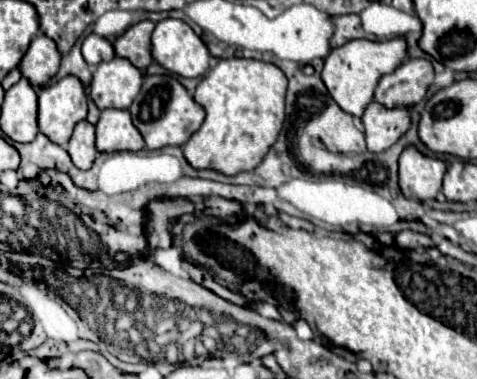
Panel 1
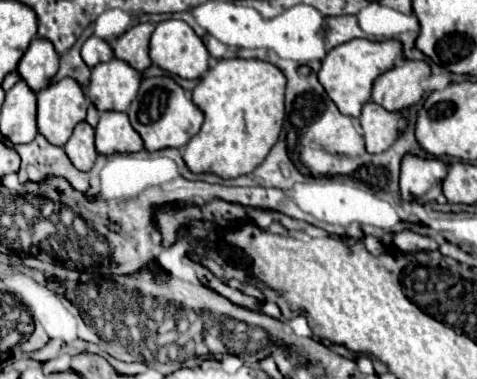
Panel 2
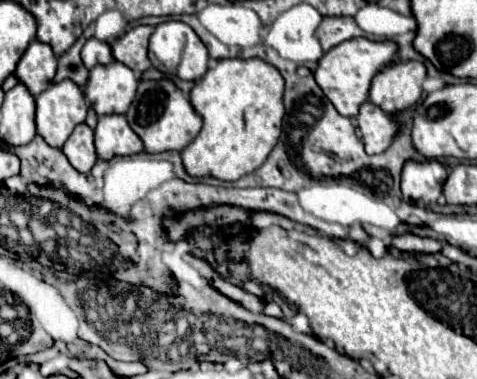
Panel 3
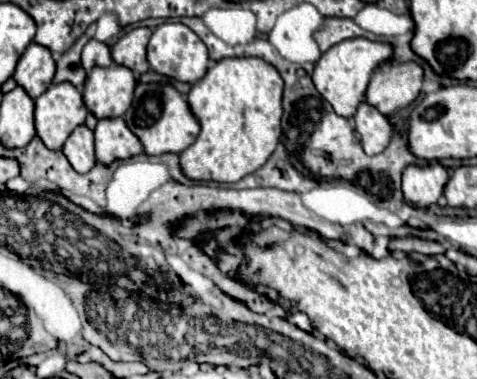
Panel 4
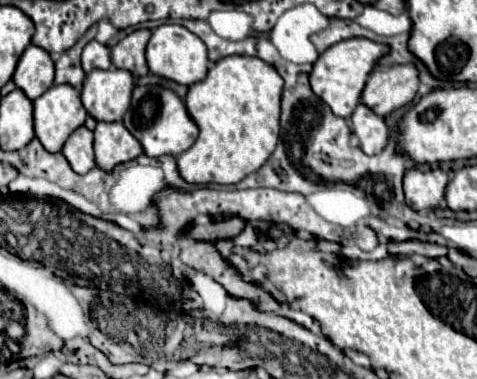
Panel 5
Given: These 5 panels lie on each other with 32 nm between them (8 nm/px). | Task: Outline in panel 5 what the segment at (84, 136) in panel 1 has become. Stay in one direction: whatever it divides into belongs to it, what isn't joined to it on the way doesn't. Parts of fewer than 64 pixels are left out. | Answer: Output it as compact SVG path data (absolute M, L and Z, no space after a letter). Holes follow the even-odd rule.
M80 126L64 144L62 154L66 156L70 168L76 174L86 174L96 166L92 150L92 132L86 126Z

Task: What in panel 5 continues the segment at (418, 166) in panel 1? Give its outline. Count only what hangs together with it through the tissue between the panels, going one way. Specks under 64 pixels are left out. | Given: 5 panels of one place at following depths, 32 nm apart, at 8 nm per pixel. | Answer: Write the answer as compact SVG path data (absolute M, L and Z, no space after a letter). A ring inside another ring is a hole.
M408 170L404 174L404 194L406 194L406 204L416 210L434 210L440 206L446 186L450 178L442 170Z

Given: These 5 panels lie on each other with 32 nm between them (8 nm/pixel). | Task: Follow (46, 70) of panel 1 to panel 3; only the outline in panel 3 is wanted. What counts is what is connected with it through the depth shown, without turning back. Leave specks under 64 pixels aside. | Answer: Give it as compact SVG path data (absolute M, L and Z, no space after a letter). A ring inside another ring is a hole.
M32 40L22 54L14 76L28 88L32 96L44 92L56 74L56 56L48 44Z

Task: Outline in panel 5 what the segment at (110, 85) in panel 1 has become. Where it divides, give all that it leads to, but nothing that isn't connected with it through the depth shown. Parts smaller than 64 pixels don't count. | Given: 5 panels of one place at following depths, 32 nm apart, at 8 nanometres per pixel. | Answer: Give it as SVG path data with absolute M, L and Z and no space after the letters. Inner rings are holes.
M112 66L108 70L92 70L86 74L80 98L86 112L96 122L116 122L122 120L124 112L130 108L132 90L134 76Z

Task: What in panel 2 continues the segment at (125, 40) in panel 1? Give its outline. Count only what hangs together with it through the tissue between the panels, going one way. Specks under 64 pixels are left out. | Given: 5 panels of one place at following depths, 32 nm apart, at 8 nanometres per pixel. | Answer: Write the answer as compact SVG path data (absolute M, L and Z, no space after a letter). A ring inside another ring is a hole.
M136 24L134 28L126 30L122 36L118 36L112 42L114 56L130 64L134 70L144 72L152 64L148 56L148 42L152 32L154 32L154 24Z

